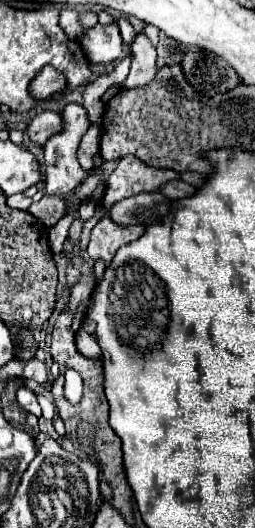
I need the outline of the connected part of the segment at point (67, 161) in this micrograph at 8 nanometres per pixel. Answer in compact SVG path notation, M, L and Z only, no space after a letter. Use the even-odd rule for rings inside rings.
M66 104L60 110L62 116L62 130L54 136L48 138L46 146L44 146L44 162L46 162L46 194L50 196L64 196L68 192L72 192L72 188L76 188L80 184L80 180L86 176L86 172L80 168L78 160L76 160L76 150L78 144L84 136L84 132L88 130L88 120L86 120L86 110L80 104Z

